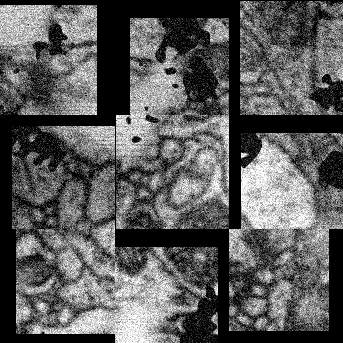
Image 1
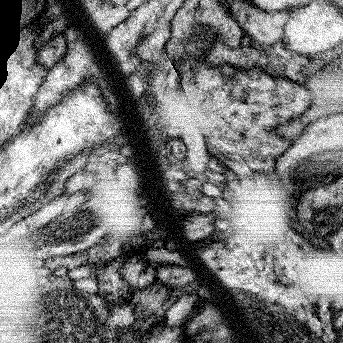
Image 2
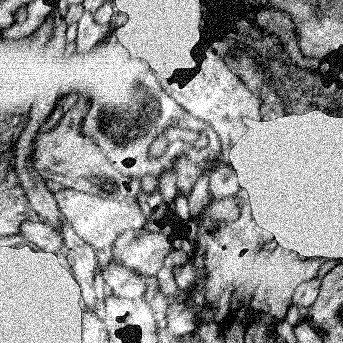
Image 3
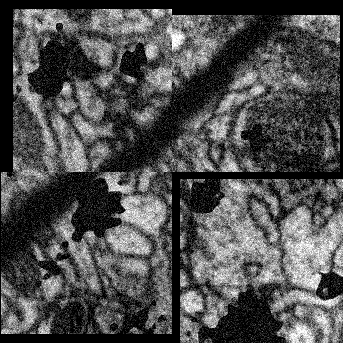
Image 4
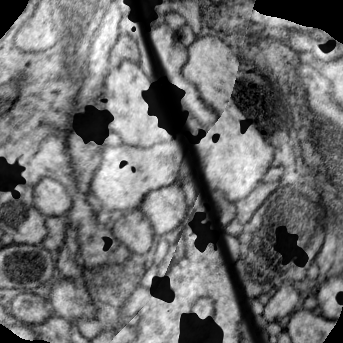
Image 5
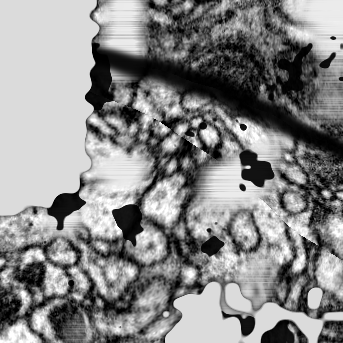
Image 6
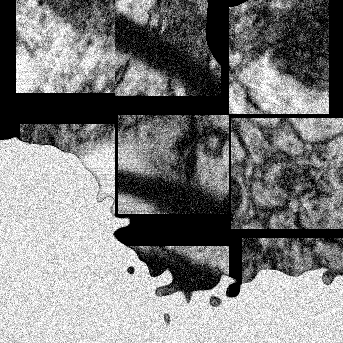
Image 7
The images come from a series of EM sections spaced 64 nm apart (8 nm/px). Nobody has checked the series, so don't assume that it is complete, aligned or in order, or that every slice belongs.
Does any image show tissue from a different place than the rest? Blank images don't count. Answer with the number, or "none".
2

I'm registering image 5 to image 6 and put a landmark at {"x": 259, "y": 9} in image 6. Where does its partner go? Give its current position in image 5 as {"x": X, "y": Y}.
{"x": 315, "y": 62}

